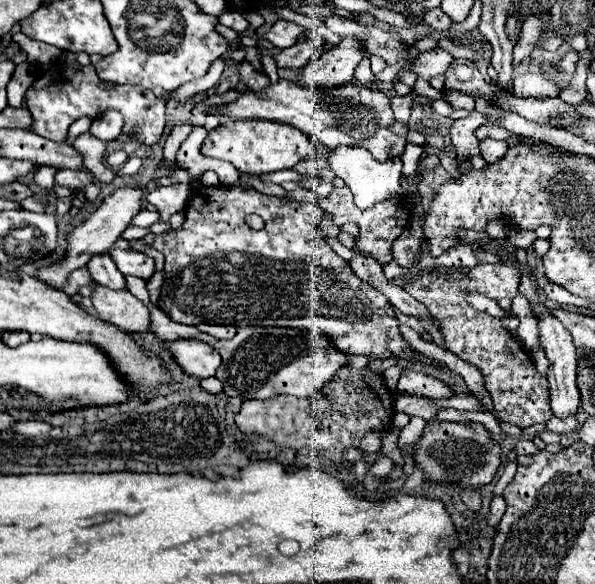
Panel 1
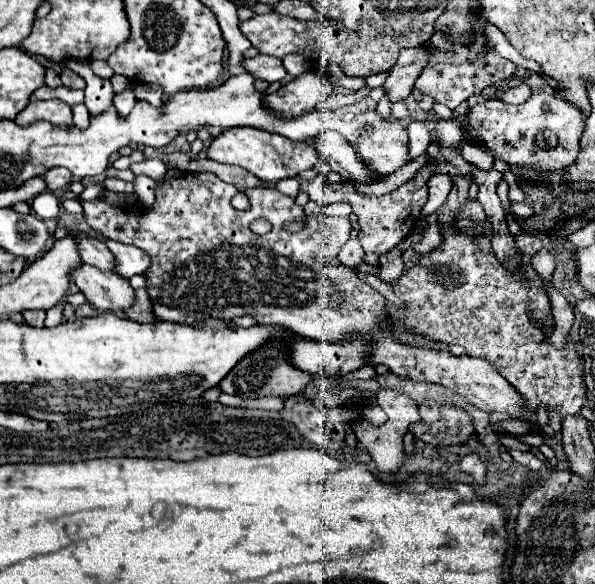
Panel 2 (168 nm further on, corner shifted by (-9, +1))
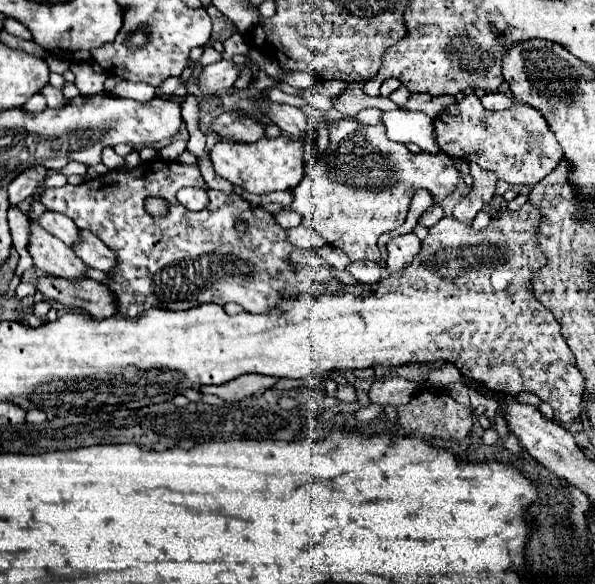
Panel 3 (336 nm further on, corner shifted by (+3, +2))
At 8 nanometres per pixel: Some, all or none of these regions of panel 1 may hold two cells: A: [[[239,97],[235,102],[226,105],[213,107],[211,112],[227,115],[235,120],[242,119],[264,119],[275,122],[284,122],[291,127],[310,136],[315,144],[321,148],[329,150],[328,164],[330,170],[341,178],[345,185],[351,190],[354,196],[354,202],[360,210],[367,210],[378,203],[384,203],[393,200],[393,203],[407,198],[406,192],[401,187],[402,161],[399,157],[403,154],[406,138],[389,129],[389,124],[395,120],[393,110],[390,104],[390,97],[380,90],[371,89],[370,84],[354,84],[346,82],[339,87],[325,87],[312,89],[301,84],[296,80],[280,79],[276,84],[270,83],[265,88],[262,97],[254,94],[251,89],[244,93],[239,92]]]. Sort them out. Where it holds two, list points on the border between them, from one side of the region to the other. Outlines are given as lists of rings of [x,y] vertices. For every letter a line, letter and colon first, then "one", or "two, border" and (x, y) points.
A: two, border (329, 150), (343, 144), (358, 145), (378, 161), (398, 157)

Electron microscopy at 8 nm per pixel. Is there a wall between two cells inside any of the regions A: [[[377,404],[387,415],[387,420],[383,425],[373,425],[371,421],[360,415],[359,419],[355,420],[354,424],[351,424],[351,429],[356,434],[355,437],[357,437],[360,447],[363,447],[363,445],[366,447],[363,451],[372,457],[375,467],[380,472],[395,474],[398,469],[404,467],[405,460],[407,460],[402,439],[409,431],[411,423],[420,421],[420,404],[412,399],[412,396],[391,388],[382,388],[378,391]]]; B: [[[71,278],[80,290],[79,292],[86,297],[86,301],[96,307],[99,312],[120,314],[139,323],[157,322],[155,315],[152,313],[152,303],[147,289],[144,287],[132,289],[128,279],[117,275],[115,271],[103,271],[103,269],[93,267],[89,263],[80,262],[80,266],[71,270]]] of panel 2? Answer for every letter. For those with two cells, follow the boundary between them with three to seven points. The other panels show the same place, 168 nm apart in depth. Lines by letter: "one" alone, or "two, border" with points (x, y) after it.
A: one
B: two, border (134, 290), (133, 300), (130, 306), (122, 312), (123, 315)

